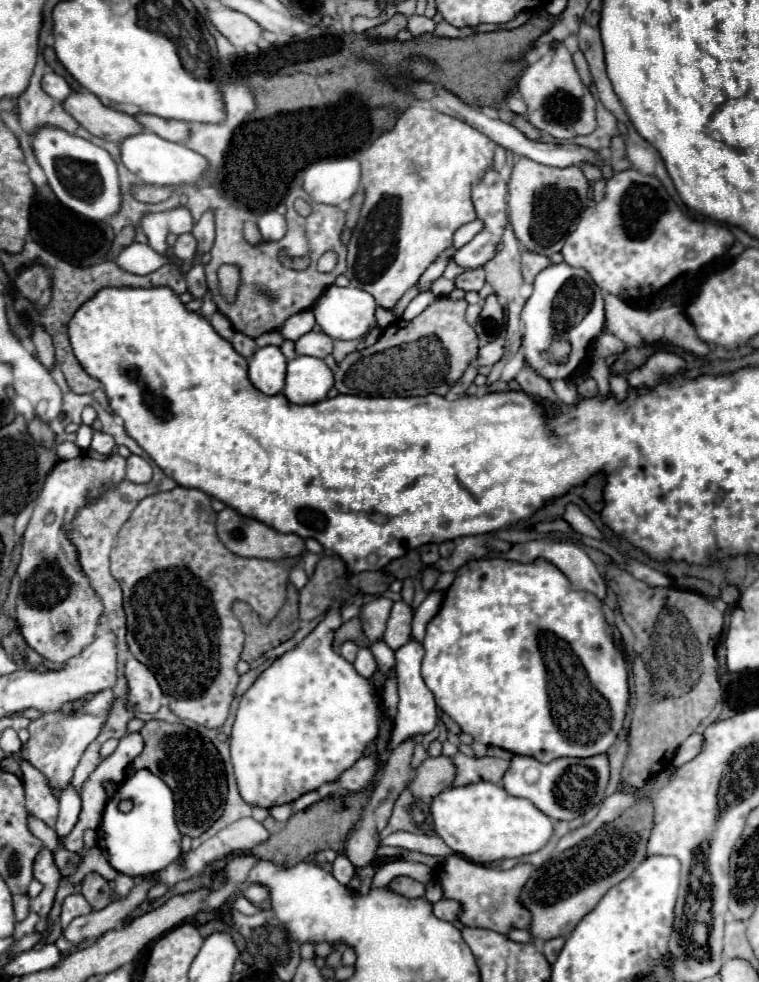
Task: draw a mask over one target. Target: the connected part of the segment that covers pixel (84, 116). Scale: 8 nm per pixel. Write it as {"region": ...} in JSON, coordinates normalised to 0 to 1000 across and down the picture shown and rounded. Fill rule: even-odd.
{"region":[[[95,94],[82,104],[82,110],[119,136],[145,145],[161,145],[163,141],[190,132],[174,118],[137,108],[119,94]]]}

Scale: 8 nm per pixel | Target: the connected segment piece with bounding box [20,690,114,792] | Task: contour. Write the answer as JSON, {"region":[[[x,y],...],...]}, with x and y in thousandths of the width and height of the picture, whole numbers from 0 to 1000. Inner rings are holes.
{"region":[[[134,703],[121,713],[111,715],[103,723],[97,723],[92,727],[84,727],[84,725],[55,727],[53,731],[42,733],[37,739],[40,754],[34,758],[29,758],[26,774],[34,774],[47,784],[53,784],[58,788],[58,792],[63,794],[63,800],[69,804],[82,807],[92,798],[92,794],[97,790],[97,782],[100,782],[108,766],[132,747],[132,741],[140,733],[148,711],[150,711],[148,703]]]}

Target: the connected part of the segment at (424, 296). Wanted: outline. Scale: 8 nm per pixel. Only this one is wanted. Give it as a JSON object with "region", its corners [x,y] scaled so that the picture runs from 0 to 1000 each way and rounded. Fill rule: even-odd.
{"region":[[[553,297],[540,310],[538,310],[538,314],[532,316],[532,326],[543,326],[543,324],[548,324],[553,318],[559,318],[569,308],[574,308],[574,299],[569,299],[569,297]]]}

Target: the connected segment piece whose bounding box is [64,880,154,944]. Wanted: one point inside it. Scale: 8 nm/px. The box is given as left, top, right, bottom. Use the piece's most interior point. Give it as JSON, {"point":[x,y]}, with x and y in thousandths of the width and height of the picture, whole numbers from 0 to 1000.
{"point":[123,942]}

